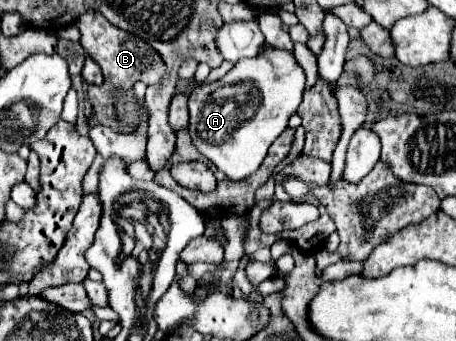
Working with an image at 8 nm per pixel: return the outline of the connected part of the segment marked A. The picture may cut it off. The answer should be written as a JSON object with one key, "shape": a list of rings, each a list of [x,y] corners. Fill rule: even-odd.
{"shape":[[[263,45],[263,51],[259,55],[251,59],[239,59],[237,65],[223,79],[191,91],[189,95],[191,139],[199,149],[199,153],[205,155],[209,161],[213,161],[217,169],[221,169],[227,177],[231,177],[233,181],[245,179],[259,169],[271,143],[285,131],[289,117],[297,111],[301,103],[303,91],[305,91],[305,71],[297,63],[295,55],[279,47]]]}

